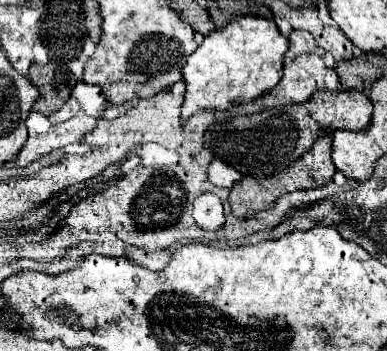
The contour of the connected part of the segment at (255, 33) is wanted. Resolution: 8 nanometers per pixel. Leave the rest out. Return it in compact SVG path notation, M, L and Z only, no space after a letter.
M237 16L221 32L205 36L181 70L187 86L185 102L181 106L181 124L185 126L187 118L197 110L227 110L229 104L247 104L273 90L283 76L283 56L287 46L289 42L279 32L277 24L257 16Z

